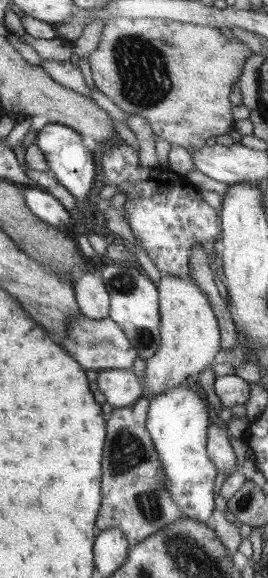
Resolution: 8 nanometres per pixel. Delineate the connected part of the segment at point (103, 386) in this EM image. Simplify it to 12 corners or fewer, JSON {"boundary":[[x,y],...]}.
{"boundary":[[130,369],[98,371],[106,406],[134,406],[143,397]]}

